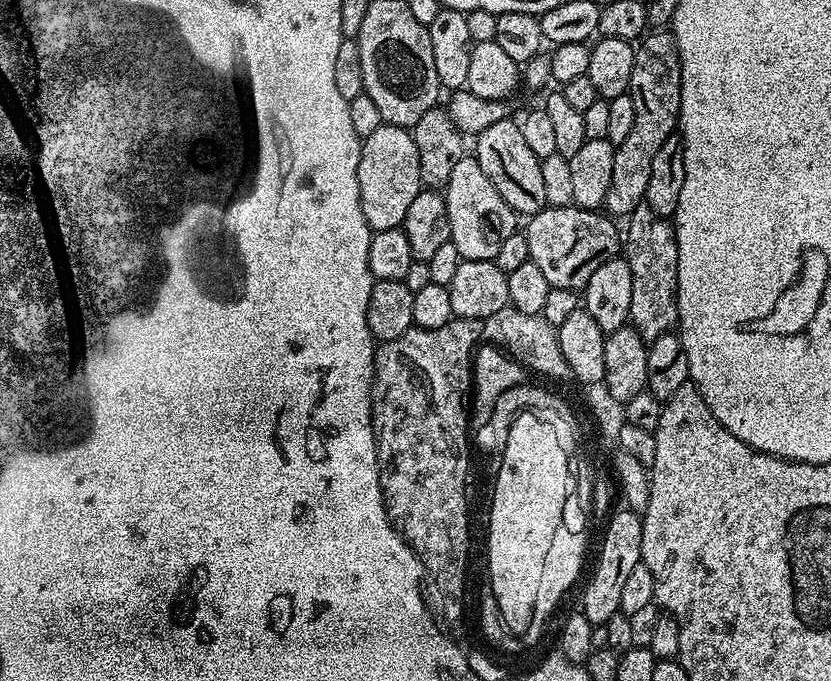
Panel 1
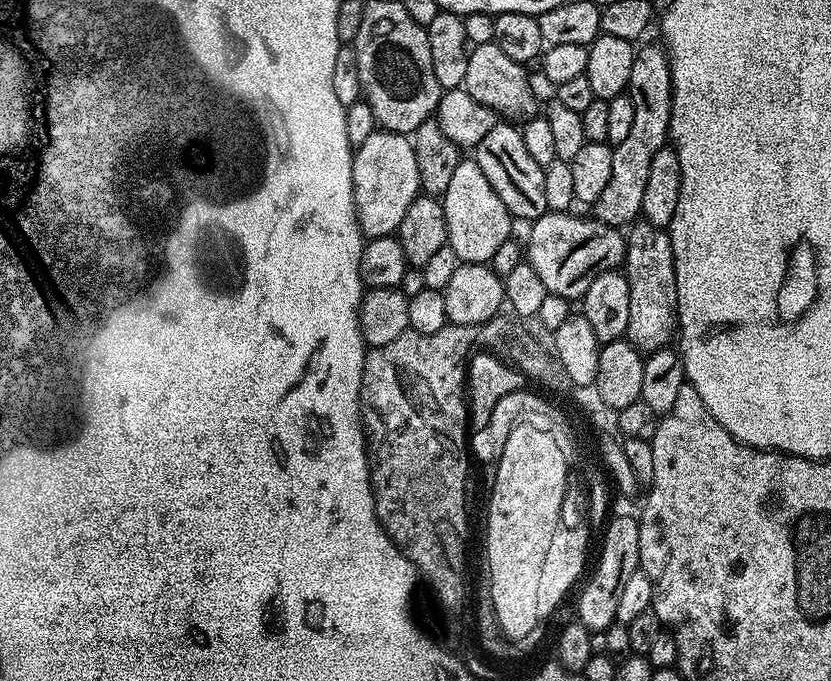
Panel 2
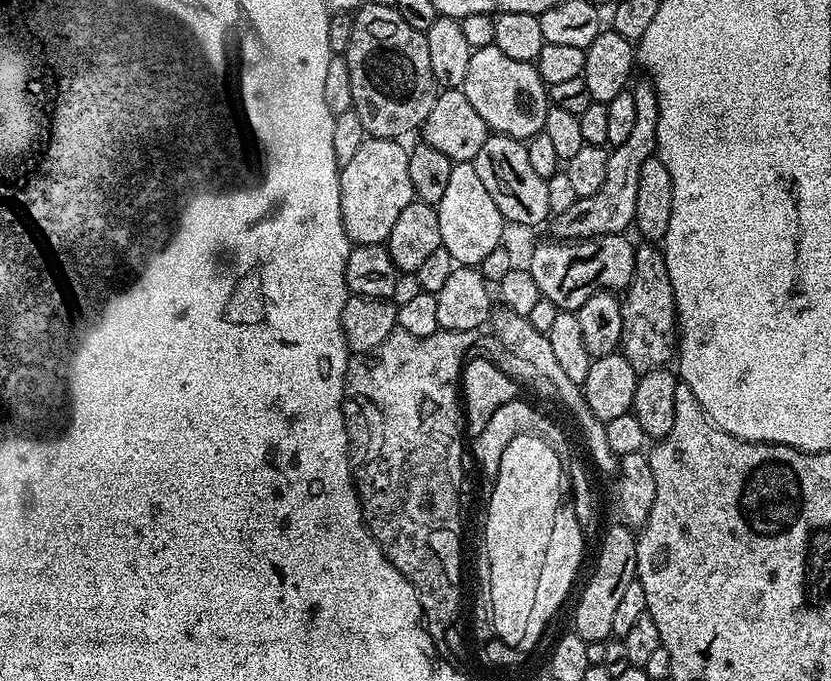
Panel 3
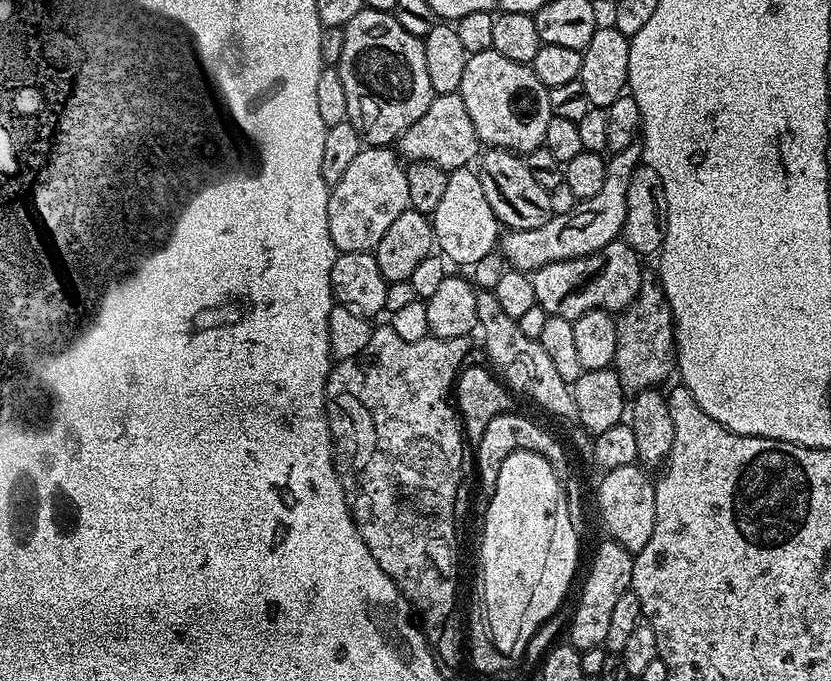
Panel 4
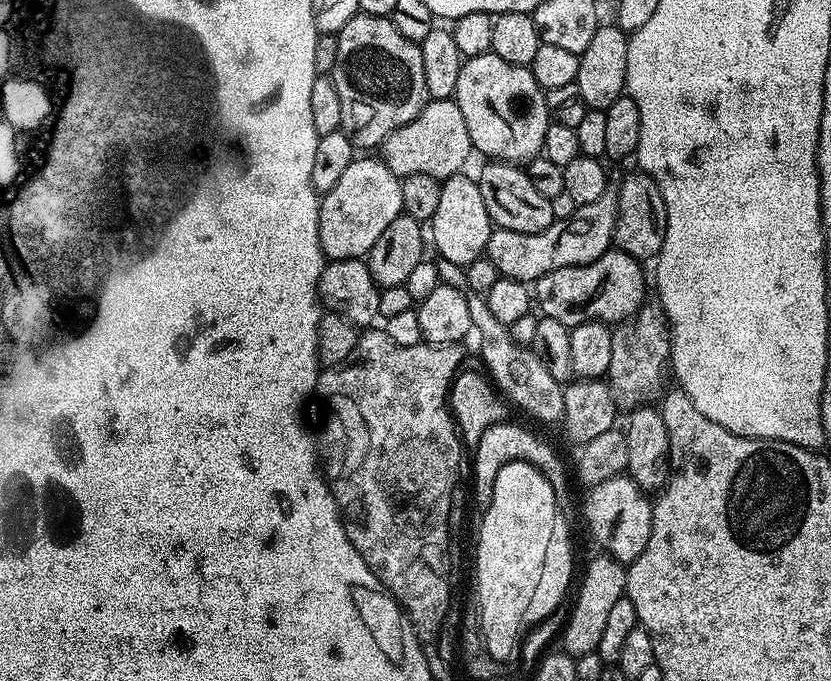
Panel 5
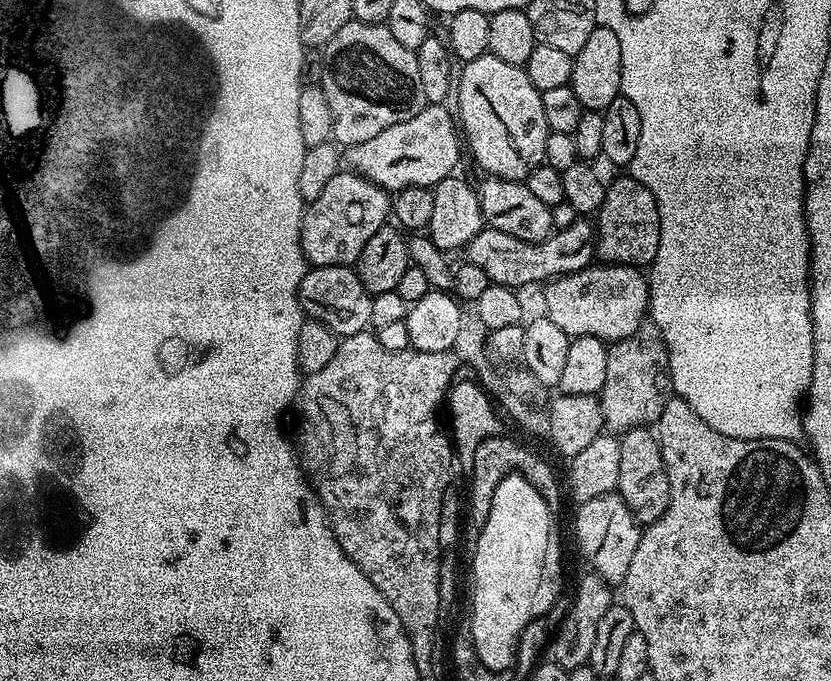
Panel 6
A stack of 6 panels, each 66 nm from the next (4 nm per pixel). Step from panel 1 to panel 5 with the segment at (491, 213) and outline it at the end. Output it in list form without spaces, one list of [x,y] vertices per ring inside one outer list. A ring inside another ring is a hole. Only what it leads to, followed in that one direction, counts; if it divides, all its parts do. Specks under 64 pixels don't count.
[[[457,174],[441,183],[442,194],[438,198],[438,210],[434,210],[430,221],[430,244],[437,248],[438,256],[450,262],[467,266],[481,259],[488,247],[488,239],[493,230],[492,219],[482,202],[482,190],[475,179],[467,174]]]

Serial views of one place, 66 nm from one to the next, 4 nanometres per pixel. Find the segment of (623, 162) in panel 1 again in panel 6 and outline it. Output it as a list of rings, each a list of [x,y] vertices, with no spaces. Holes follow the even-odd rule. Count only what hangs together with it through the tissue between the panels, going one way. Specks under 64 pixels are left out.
[[[578,218],[570,226],[553,231],[542,243],[524,242],[514,234],[502,234],[502,230],[485,226],[462,252],[468,255],[465,256],[467,263],[485,271],[489,282],[520,290],[522,286],[536,282],[542,284],[557,276],[580,272],[591,265],[595,257],[595,231],[589,221],[583,220]]]

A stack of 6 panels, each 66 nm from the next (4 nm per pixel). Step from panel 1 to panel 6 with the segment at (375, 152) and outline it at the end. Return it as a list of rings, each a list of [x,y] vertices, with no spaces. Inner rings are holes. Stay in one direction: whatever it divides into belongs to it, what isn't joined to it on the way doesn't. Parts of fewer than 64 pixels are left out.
[[[351,170],[337,172],[330,182],[305,207],[304,221],[300,227],[300,245],[304,259],[314,268],[355,265],[362,254],[362,246],[374,238],[379,228],[385,227],[390,216],[390,196],[374,181]]]

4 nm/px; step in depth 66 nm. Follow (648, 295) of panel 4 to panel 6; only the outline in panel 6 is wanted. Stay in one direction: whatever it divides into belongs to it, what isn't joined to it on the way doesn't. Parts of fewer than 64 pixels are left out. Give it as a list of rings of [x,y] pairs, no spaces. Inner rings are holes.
[[[645,322],[638,330],[634,330],[634,334],[630,334],[630,338],[617,340],[609,347],[606,358],[606,382],[598,393],[604,427],[609,433],[623,434],[631,428],[655,425],[666,402],[673,399],[673,396],[672,375],[668,369],[668,348],[664,345],[664,339],[656,324]]]

